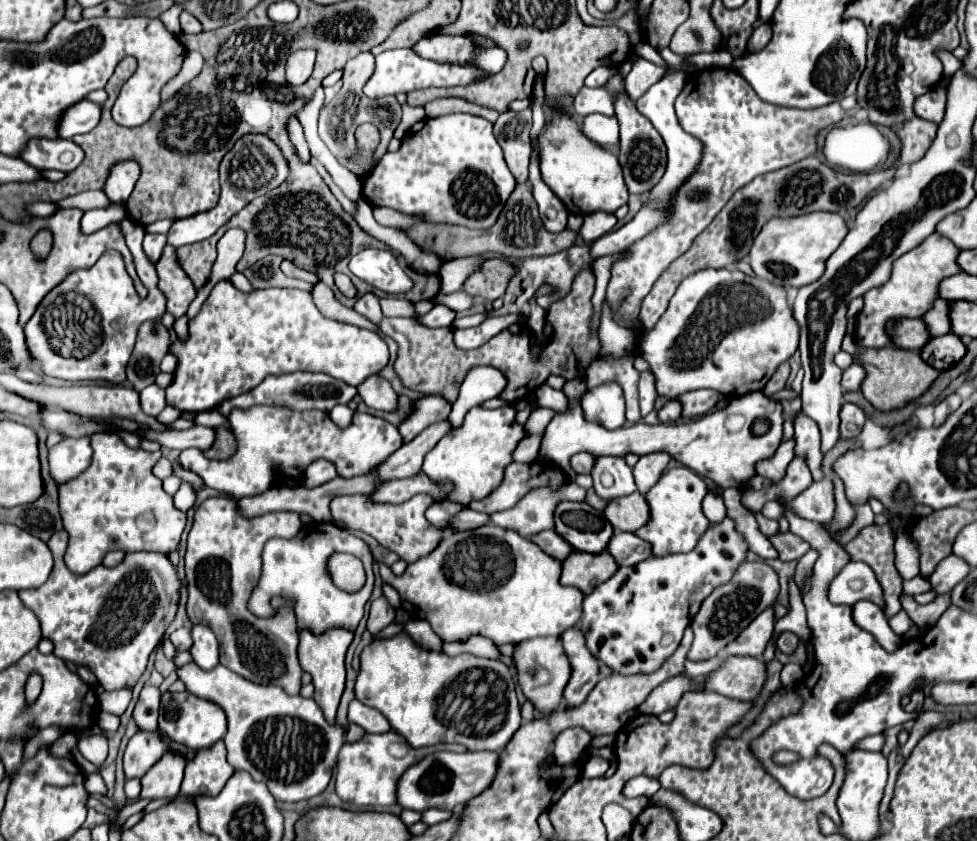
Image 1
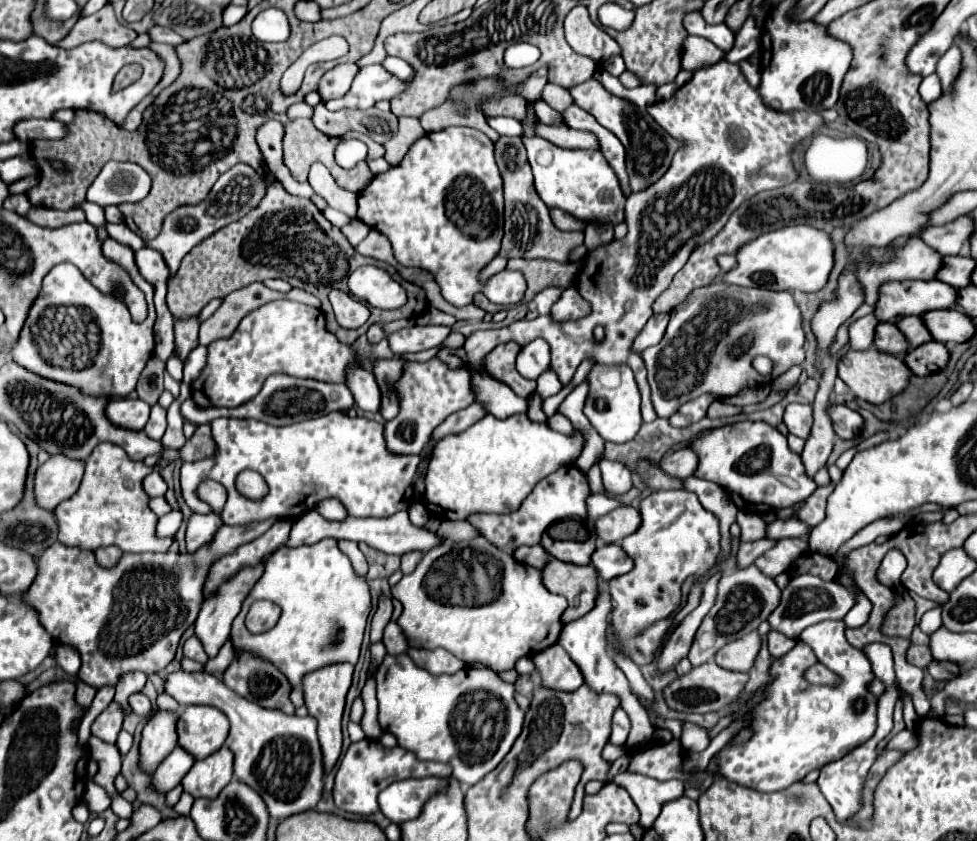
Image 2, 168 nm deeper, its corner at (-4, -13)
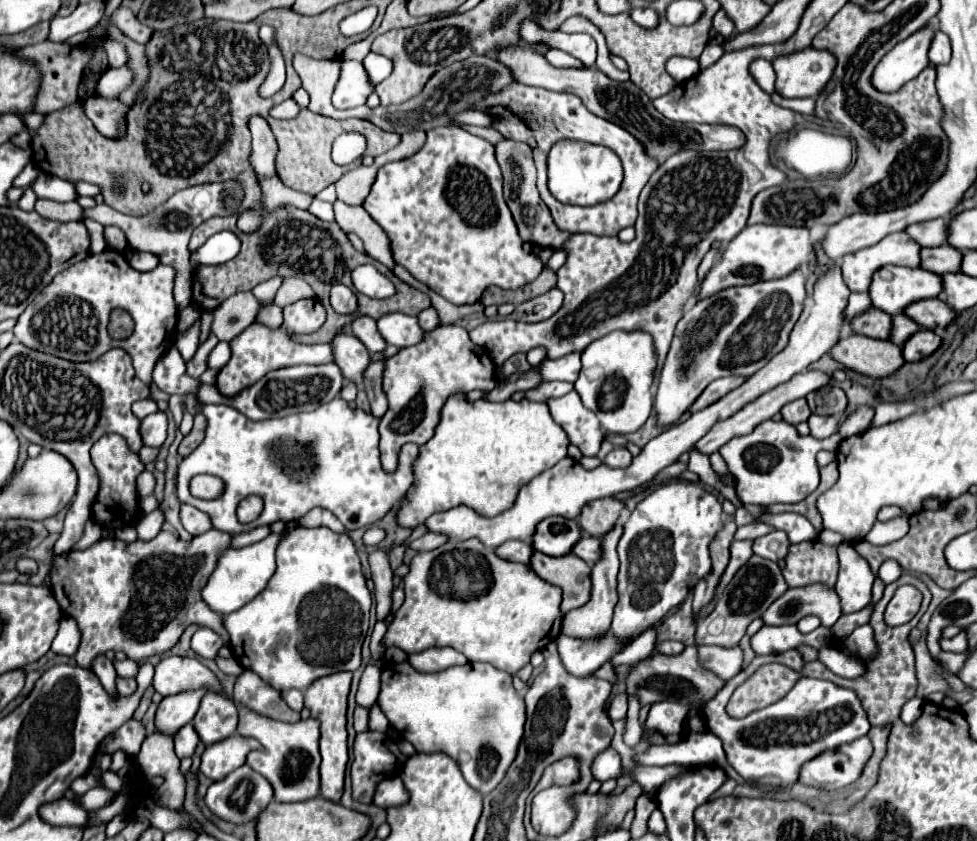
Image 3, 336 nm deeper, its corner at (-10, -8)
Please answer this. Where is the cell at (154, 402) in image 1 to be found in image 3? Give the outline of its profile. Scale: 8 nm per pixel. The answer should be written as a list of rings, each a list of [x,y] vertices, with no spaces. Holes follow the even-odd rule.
[[[155,412],[147,418],[143,418],[139,434],[141,434],[141,440],[145,446],[159,448],[167,438],[167,416],[163,412]]]

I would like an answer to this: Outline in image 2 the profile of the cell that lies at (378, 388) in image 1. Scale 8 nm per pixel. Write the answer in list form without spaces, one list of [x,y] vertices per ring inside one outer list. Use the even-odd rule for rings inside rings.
[[[363,367],[353,369],[353,373],[349,373],[347,385],[353,391],[355,405],[359,409],[373,411],[373,413],[381,409],[381,391],[375,381],[375,375],[369,369],[363,369]]]

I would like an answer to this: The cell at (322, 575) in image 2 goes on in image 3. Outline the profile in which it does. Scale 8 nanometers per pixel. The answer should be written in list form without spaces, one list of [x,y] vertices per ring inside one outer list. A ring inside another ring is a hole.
[[[293,528],[277,544],[277,568],[279,574],[273,574],[267,588],[255,600],[221,616],[237,662],[277,690],[299,688],[301,692],[317,678],[357,670],[361,664],[361,644],[369,628],[371,594],[351,538],[329,528]]]

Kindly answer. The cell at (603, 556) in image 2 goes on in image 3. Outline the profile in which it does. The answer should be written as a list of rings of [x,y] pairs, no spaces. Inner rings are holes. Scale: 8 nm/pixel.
[[[581,536],[581,540],[573,546],[575,556],[579,556],[581,560],[585,560],[589,566],[595,564],[595,560],[599,560],[599,538],[591,538],[591,536]]]

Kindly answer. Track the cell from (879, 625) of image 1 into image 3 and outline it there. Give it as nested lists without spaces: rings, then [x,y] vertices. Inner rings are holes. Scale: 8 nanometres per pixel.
[[[845,542],[839,548],[839,560],[841,570],[835,584],[835,592],[841,600],[843,614],[851,614],[865,608],[871,602],[871,586],[875,576],[869,564],[857,556],[849,542]]]

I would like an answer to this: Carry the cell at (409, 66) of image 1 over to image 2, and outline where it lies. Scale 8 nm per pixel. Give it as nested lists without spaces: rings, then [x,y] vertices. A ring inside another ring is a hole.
[[[369,65],[361,67],[357,81],[353,81],[353,89],[341,99],[333,99],[327,103],[327,109],[337,111],[341,107],[357,107],[369,109],[377,101],[391,101],[393,97],[401,95],[409,87],[407,81],[389,73],[383,65]]]

